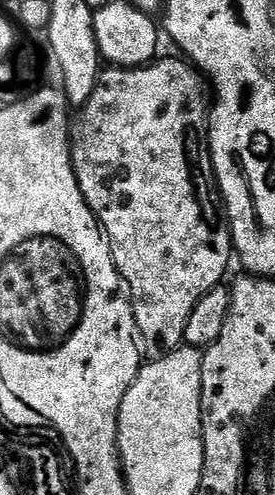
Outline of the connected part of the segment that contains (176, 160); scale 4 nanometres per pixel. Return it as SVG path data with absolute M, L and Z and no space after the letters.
M163 58L148 66L102 69L91 100L76 111L71 126L77 183L109 241L133 304L140 345L149 356L169 354L184 343L187 316L207 292L226 281L229 261L235 258L233 234L213 176L213 157L209 155L206 83L188 61Z

